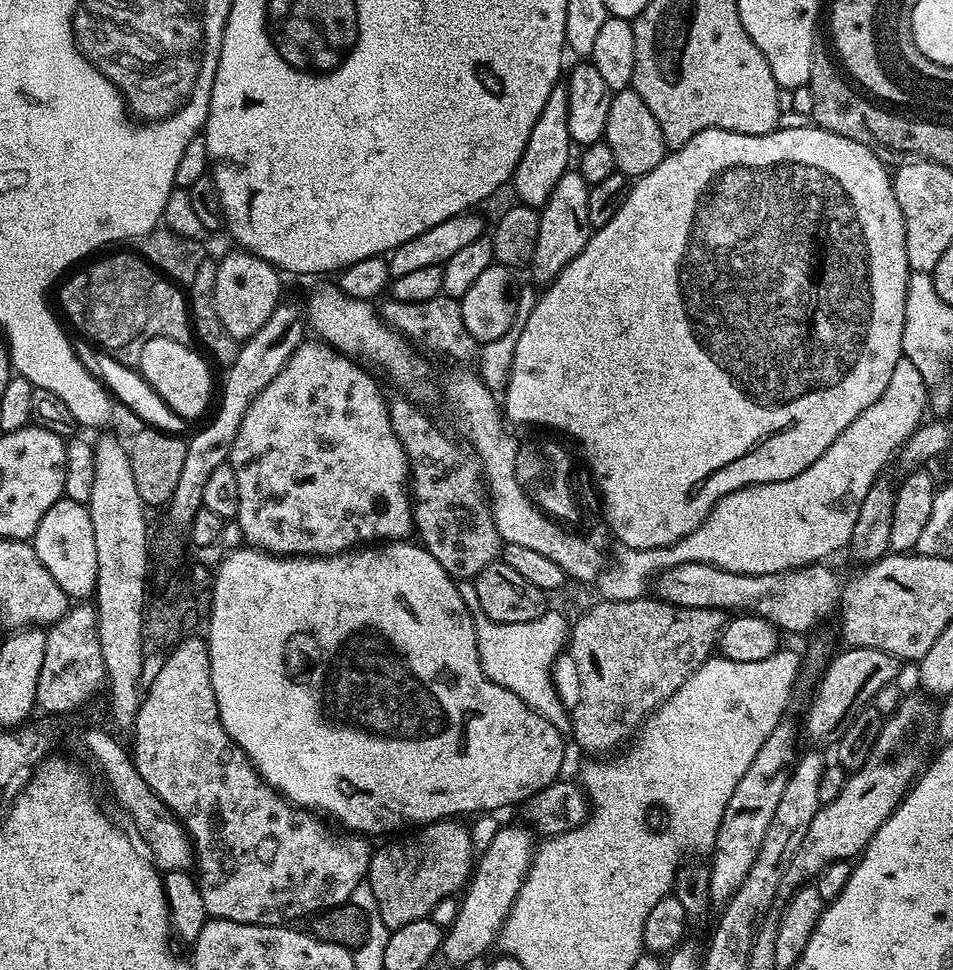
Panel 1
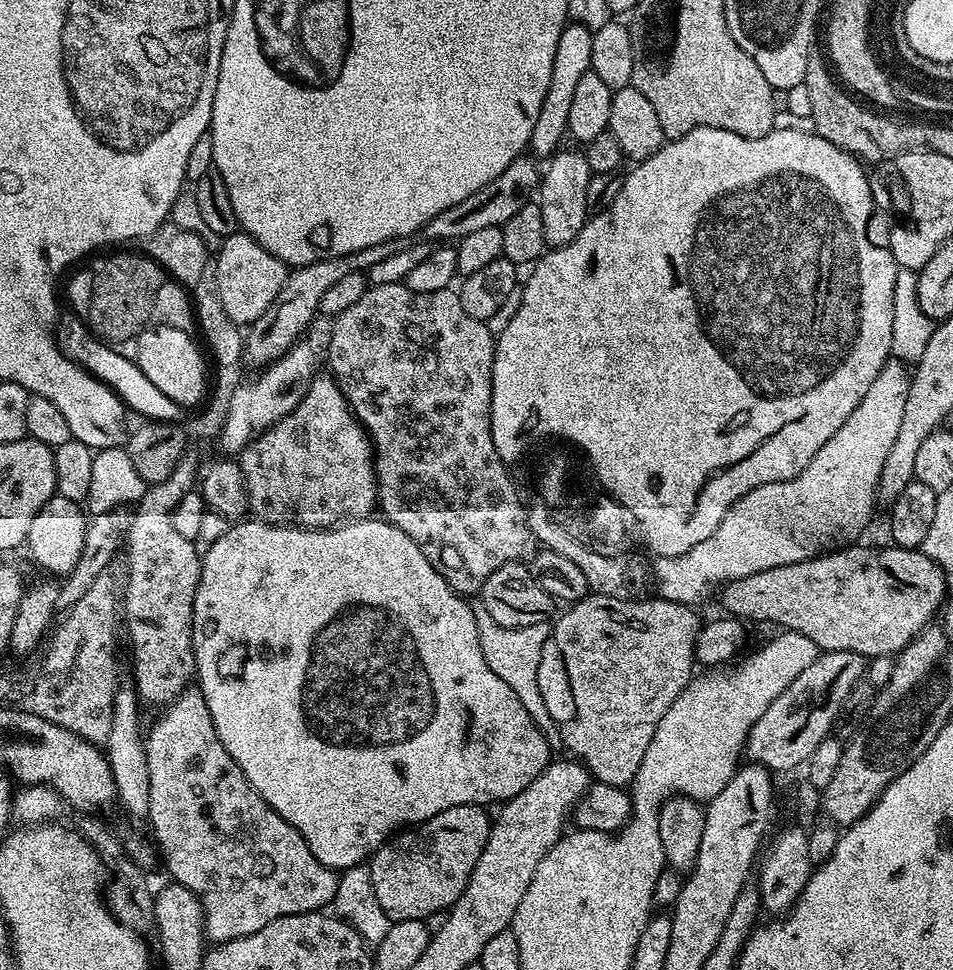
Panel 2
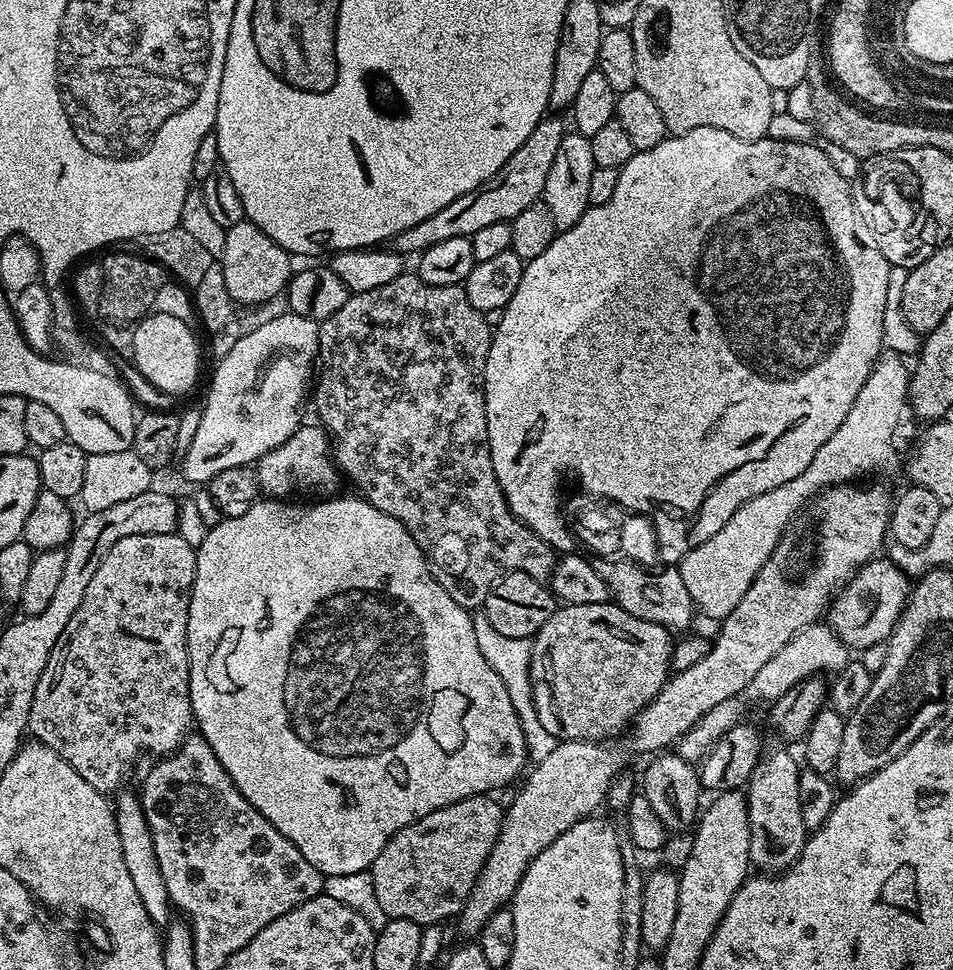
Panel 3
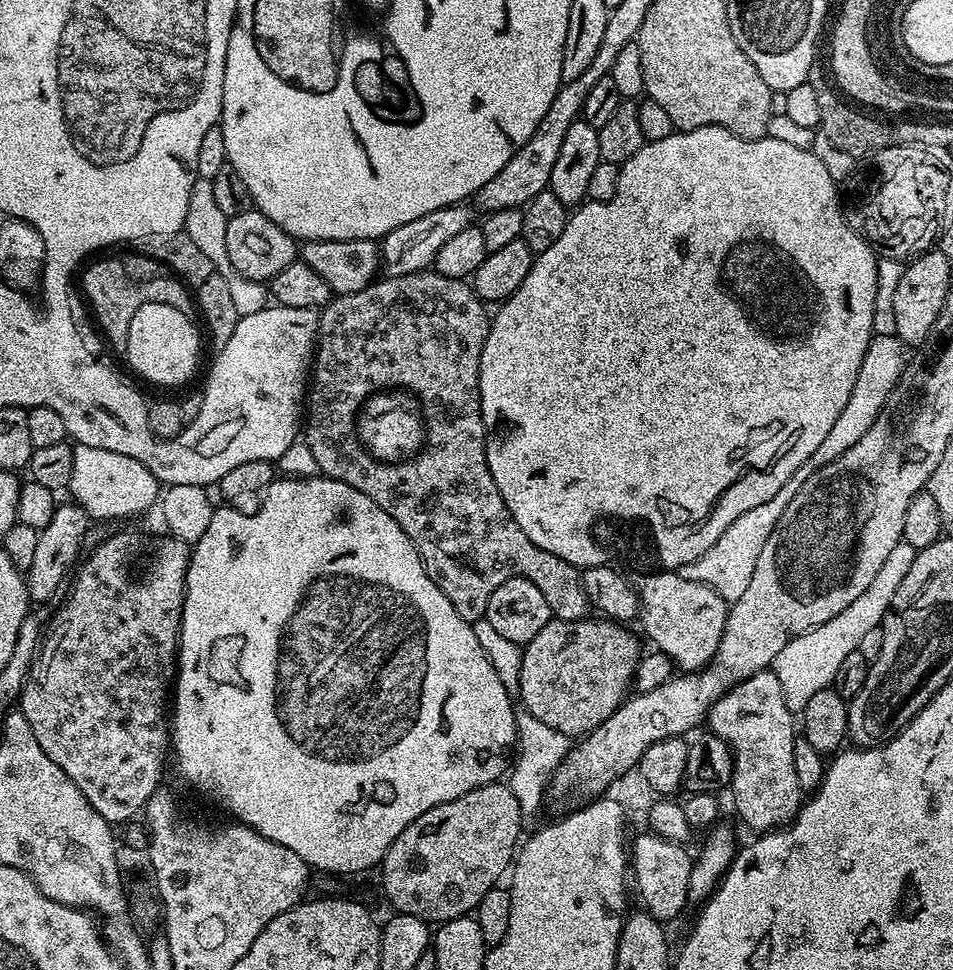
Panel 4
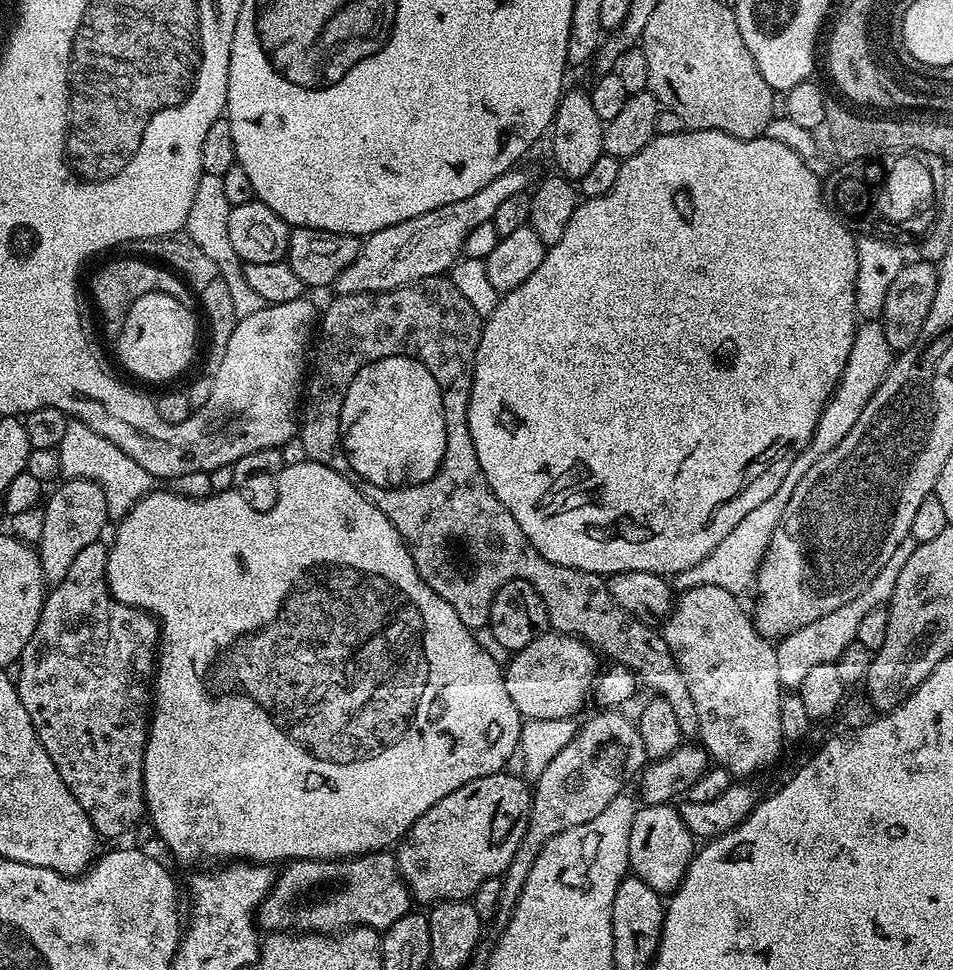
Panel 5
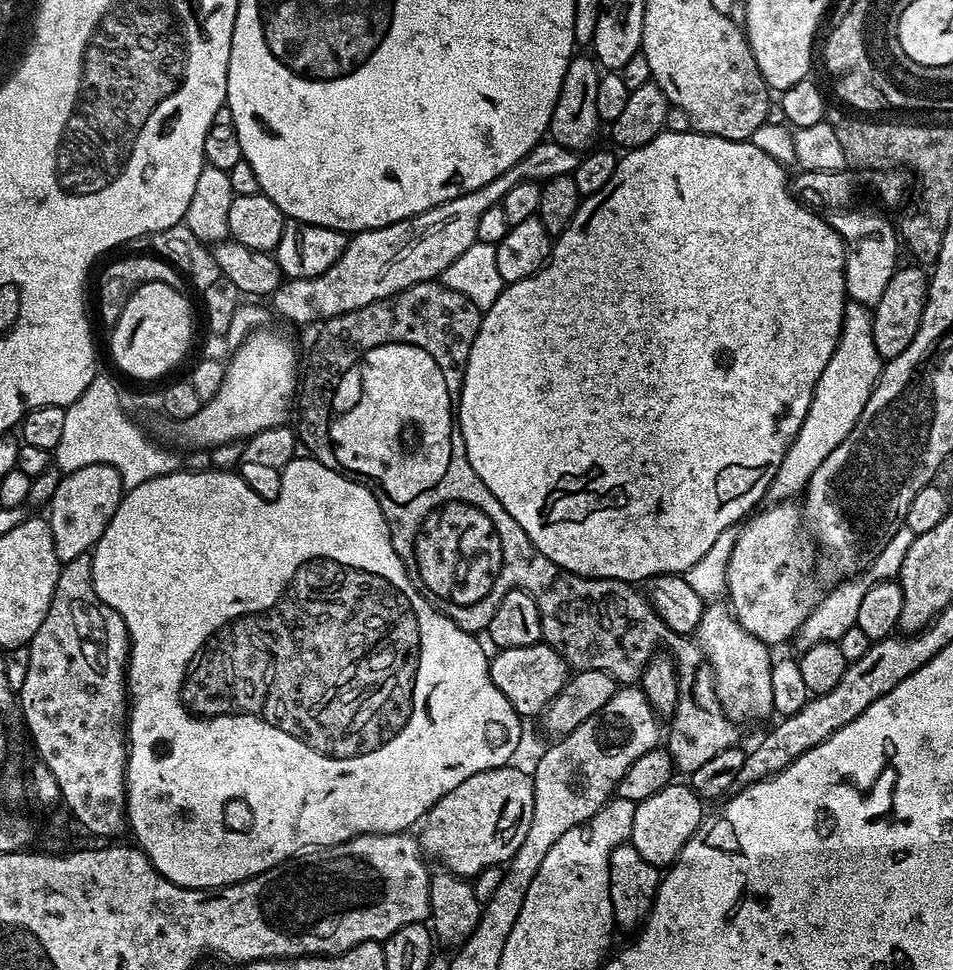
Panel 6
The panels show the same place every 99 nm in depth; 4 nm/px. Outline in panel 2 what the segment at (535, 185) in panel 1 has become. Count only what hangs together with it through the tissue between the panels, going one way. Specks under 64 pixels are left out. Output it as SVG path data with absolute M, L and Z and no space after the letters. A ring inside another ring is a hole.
M569 22L564 25L558 38L558 50L554 50L554 70L550 74L550 86L546 90L546 98L542 98L542 110L538 110L538 122L534 122L530 148L537 157L551 157L561 147L560 139L565 139L574 89L582 79L582 74L592 70L590 62L590 49L594 46L592 34L593 29L587 28L585 24Z

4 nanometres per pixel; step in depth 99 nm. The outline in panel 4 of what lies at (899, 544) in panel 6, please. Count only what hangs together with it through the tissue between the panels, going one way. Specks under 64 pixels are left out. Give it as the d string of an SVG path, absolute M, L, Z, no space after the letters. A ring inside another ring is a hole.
M879 615L851 616L822 622L822 626L804 632L801 636L795 636L789 644L782 646L782 650L778 650L774 671L778 682L784 688L785 697L800 696L801 701L806 701L814 698L818 690L832 687L834 674L838 674L838 666L842 666L842 661L851 652L859 649L862 637L869 630L881 627L882 624Z

